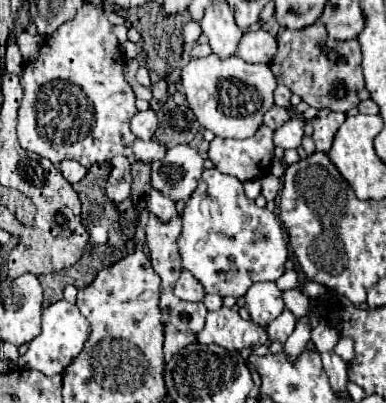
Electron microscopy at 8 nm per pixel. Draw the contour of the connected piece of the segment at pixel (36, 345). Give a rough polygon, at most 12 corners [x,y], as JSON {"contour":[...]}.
{"contour":[[66,299],[42,311],[42,333],[18,367],[48,377],[78,357],[90,323]]}

